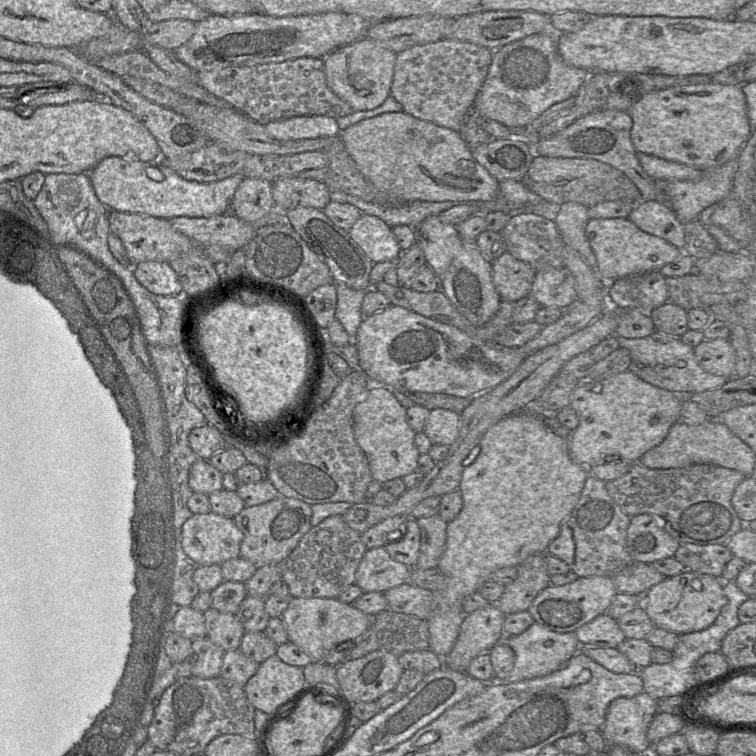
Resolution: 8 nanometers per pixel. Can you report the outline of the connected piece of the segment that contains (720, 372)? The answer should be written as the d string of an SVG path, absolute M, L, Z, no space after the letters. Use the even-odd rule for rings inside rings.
M705 339L694 348L694 355L706 372L728 379L734 377L736 354L729 339Z

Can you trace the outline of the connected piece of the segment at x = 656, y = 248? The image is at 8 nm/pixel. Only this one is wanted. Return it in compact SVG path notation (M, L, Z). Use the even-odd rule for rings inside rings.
M628 218L589 219L586 235L596 256L597 272L606 282L659 271L685 254L665 239L644 232Z

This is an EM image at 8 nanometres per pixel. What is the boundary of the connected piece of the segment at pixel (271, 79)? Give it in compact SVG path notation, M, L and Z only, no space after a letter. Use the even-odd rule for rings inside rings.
M297 58L281 63L232 66L196 72L196 83L263 126L296 116L321 115L336 120L353 113L350 105L329 89L322 58Z

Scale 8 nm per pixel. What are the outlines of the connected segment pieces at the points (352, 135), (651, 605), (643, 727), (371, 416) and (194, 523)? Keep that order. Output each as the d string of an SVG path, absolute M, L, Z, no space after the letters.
M403 111L387 112L362 120L341 131L339 136L364 178L390 197L401 201L481 203L492 201L498 196L500 182L474 158L461 134L449 128Z
M693 571L667 577L647 591L645 611L655 627L678 635L711 626L727 603L721 578Z
M646 692L613 700L607 708L601 728L607 744L620 745L636 754L648 754L651 743L647 731L658 712L657 703Z
M390 388L370 389L366 398L359 402L353 410L354 438L366 455L372 478L379 483L395 478L403 478L417 469L420 454L414 444L416 433L406 421L406 411L407 409L399 403Z
M210 511L193 514L182 526L182 547L199 566L220 564L240 556L243 533L233 518Z

